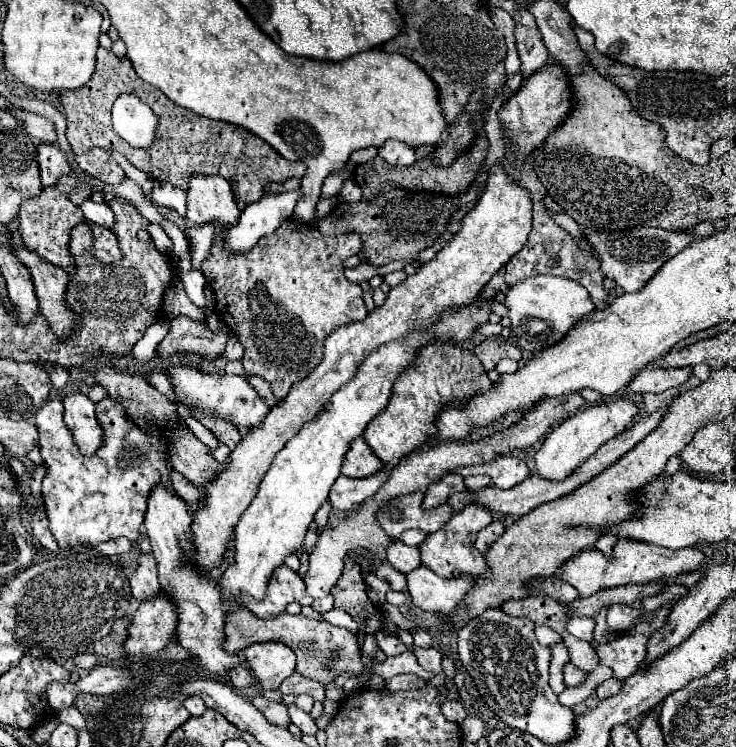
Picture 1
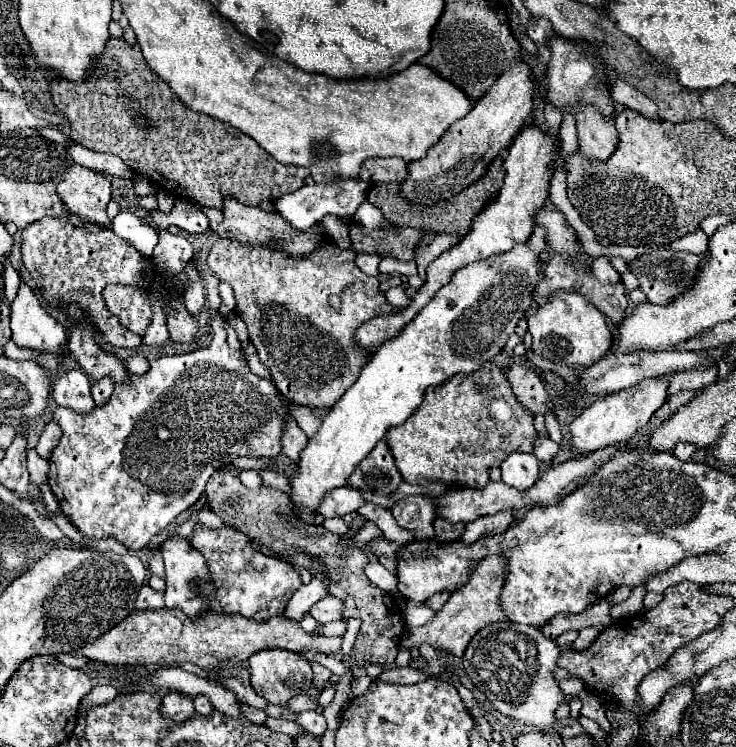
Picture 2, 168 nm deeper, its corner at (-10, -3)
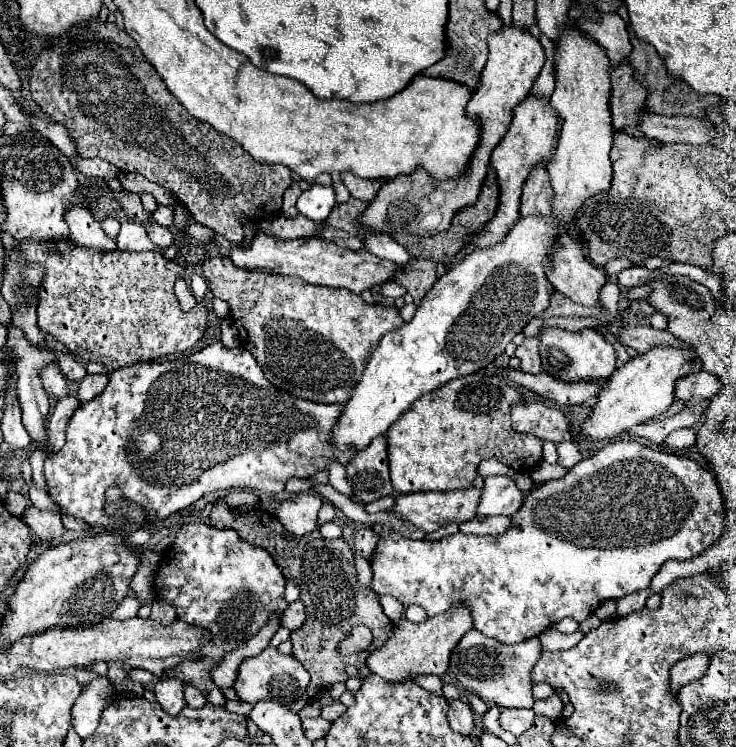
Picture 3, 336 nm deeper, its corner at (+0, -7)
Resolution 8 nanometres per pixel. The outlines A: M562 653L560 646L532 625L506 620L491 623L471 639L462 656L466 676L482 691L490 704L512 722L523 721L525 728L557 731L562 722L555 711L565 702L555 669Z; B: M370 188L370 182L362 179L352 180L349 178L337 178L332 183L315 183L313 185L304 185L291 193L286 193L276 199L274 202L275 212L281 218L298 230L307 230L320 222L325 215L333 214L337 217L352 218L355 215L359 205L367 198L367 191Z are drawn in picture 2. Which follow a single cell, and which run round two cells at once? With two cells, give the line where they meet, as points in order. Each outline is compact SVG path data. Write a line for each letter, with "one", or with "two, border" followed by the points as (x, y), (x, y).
A: one
B: one

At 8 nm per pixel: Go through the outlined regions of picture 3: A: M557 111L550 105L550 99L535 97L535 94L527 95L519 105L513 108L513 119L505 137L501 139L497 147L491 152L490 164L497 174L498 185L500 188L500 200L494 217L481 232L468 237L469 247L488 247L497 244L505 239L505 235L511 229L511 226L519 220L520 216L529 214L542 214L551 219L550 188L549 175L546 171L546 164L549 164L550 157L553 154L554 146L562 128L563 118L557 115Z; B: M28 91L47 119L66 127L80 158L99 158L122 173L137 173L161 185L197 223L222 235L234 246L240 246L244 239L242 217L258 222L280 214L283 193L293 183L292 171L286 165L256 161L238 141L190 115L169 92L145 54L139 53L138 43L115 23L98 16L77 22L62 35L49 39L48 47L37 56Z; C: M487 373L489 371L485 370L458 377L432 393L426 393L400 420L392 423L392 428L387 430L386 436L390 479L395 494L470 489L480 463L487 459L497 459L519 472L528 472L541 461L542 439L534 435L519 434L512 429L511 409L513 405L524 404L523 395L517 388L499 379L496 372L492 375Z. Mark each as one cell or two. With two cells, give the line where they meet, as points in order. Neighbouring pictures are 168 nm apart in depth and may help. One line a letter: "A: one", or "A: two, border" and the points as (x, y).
A: two, border (545, 164), (539, 161), (529, 171), (524, 180), (518, 208), (520, 215)
B: one
C: one

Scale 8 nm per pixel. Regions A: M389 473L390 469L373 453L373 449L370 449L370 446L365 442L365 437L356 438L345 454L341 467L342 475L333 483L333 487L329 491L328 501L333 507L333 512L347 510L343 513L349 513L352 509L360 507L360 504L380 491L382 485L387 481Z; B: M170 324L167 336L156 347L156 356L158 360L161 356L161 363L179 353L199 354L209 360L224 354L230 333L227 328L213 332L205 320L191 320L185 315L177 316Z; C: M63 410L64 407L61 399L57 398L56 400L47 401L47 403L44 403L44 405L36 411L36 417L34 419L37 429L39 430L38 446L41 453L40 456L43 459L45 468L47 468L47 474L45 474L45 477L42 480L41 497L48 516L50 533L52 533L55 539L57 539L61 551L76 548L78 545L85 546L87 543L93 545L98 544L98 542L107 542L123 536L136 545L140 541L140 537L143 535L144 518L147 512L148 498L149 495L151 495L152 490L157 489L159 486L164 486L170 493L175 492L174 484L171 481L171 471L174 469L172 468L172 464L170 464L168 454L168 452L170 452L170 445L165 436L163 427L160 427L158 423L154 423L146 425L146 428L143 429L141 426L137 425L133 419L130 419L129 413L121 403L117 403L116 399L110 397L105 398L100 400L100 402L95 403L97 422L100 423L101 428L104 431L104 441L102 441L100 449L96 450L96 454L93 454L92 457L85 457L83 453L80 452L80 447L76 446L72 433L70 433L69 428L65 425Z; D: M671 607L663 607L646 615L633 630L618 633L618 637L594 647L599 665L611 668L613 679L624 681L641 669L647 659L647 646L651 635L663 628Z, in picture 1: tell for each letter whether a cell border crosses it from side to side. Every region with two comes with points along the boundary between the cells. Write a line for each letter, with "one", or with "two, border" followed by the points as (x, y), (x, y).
A: two, border (386, 467), (366, 477), (341, 475)
B: one
C: one
D: one

